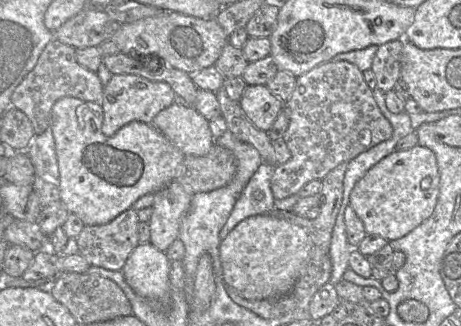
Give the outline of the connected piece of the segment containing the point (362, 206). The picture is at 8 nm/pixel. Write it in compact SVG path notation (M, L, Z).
M416 145L404 151L394 150L355 184L349 197L349 205L363 222L368 235L377 235L389 242L404 237L431 216L437 204L439 183L437 160L429 148Z

